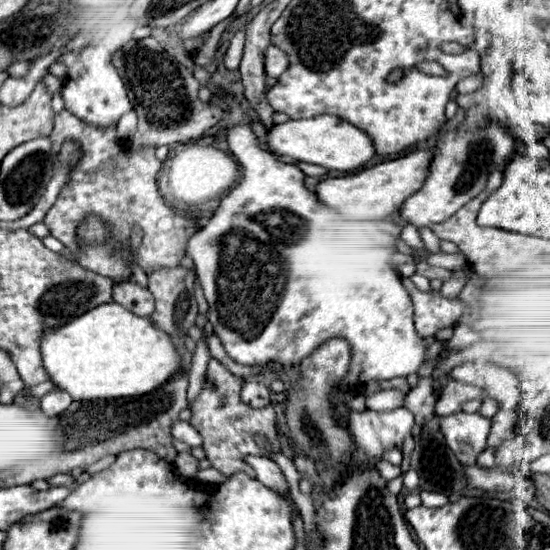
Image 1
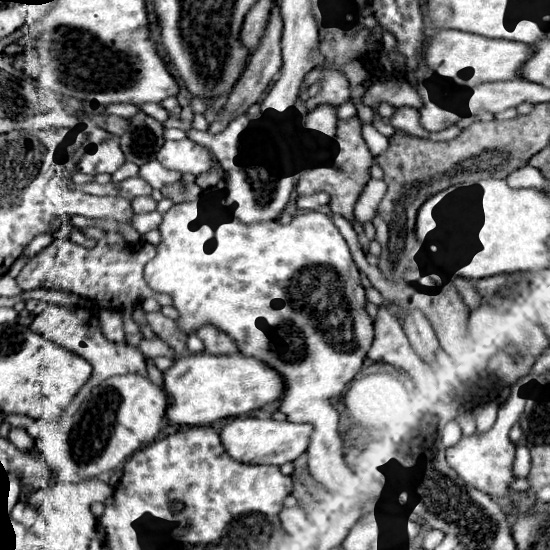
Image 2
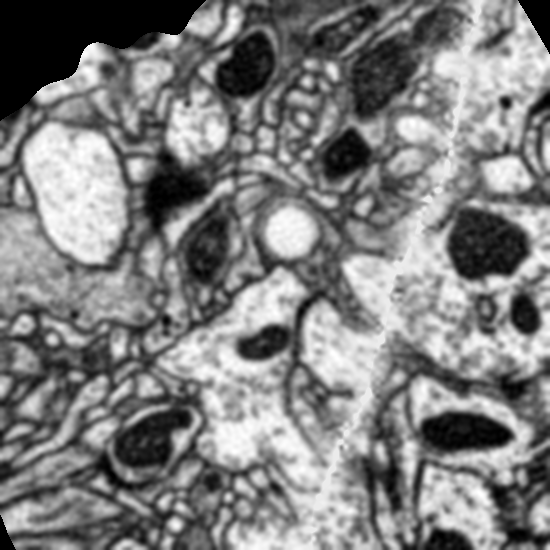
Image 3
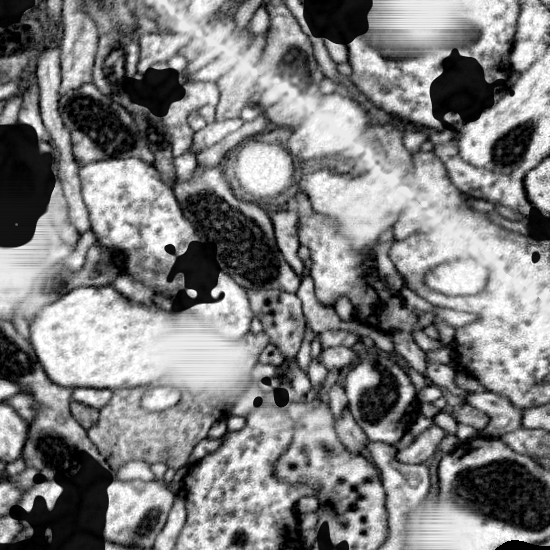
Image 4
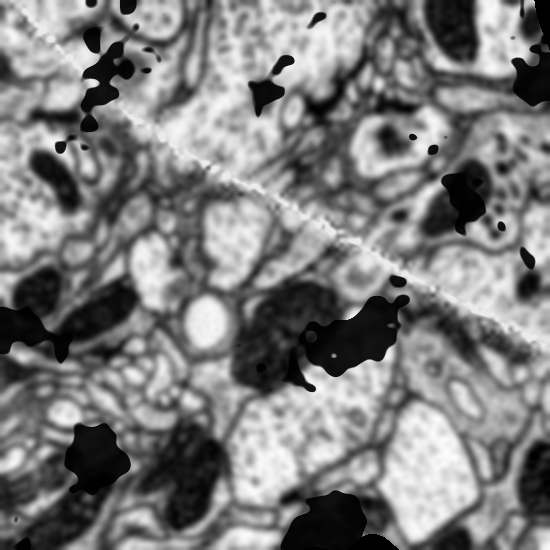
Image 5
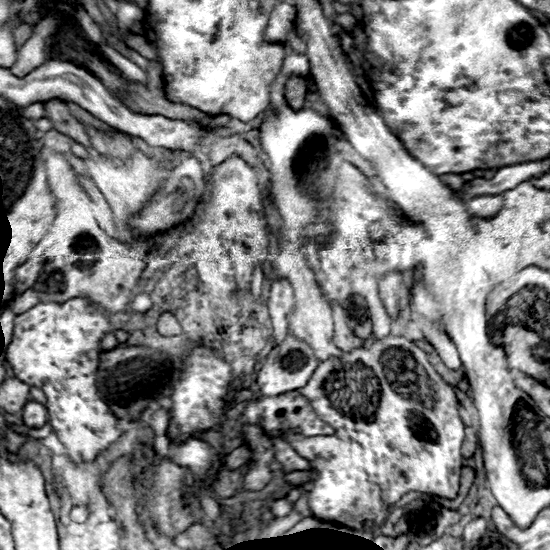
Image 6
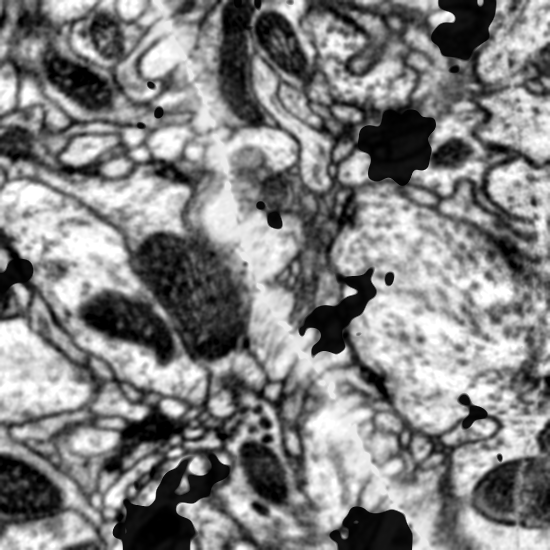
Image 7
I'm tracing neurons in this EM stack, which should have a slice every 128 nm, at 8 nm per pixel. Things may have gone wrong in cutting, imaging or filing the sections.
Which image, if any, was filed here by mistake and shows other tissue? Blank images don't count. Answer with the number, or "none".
6

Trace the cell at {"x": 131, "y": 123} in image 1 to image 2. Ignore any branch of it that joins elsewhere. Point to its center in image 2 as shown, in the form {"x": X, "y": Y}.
{"x": 451, "y": 432}

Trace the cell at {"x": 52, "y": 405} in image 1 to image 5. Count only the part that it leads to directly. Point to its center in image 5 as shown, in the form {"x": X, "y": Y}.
{"x": 481, "y": 453}

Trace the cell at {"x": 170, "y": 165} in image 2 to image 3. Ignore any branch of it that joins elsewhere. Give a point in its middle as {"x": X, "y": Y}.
{"x": 177, "y": 526}

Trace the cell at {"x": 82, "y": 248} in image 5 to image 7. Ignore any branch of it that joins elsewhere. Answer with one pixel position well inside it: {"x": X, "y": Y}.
{"x": 318, "y": 91}

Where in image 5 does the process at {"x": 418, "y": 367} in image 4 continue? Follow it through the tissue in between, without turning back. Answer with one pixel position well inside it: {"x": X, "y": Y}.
{"x": 313, "y": 137}

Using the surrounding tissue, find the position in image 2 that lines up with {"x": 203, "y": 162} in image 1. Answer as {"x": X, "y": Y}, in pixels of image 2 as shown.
{"x": 365, "y": 418}

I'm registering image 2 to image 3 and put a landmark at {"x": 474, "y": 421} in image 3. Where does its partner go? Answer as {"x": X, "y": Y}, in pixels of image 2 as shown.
{"x": 98, "y": 440}

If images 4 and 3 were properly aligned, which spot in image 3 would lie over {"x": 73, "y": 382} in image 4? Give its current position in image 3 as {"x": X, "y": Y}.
{"x": 19, "y": 170}

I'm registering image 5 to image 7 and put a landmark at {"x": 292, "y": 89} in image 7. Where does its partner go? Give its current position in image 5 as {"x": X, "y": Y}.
{"x": 86, "y": 257}

